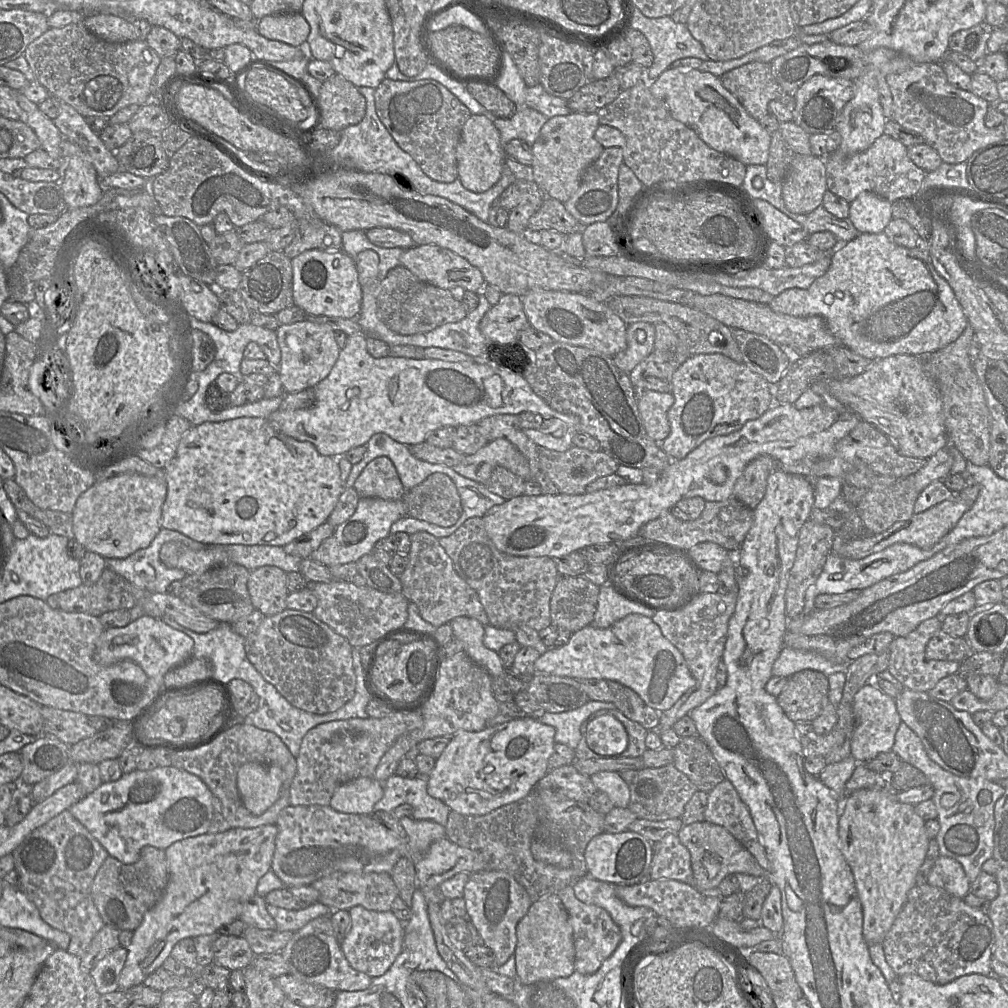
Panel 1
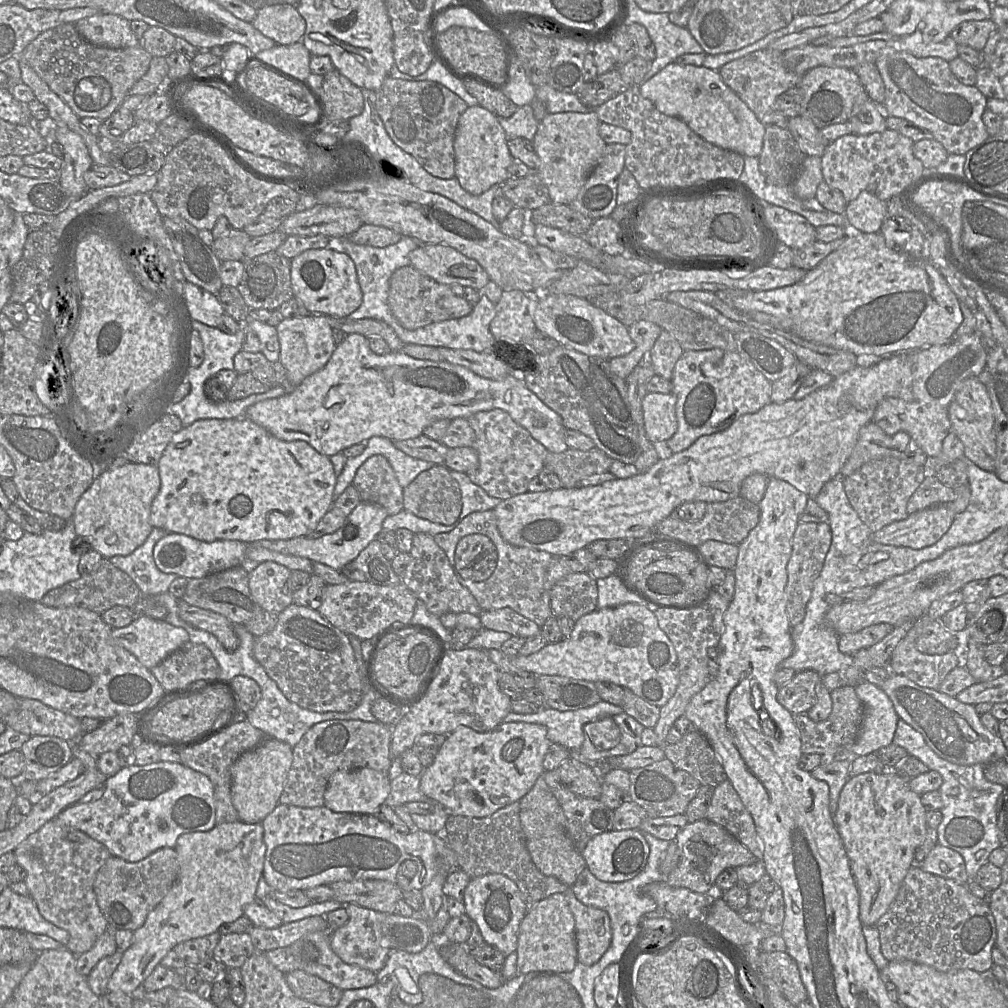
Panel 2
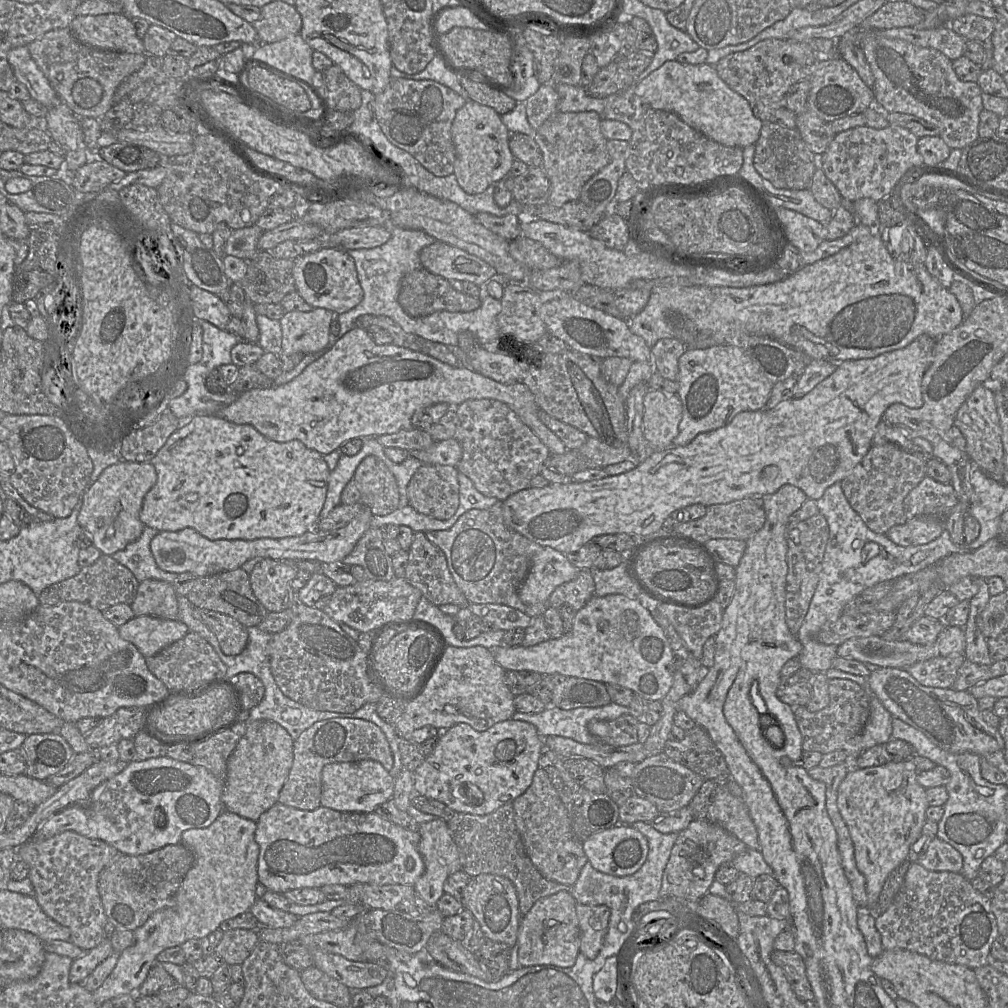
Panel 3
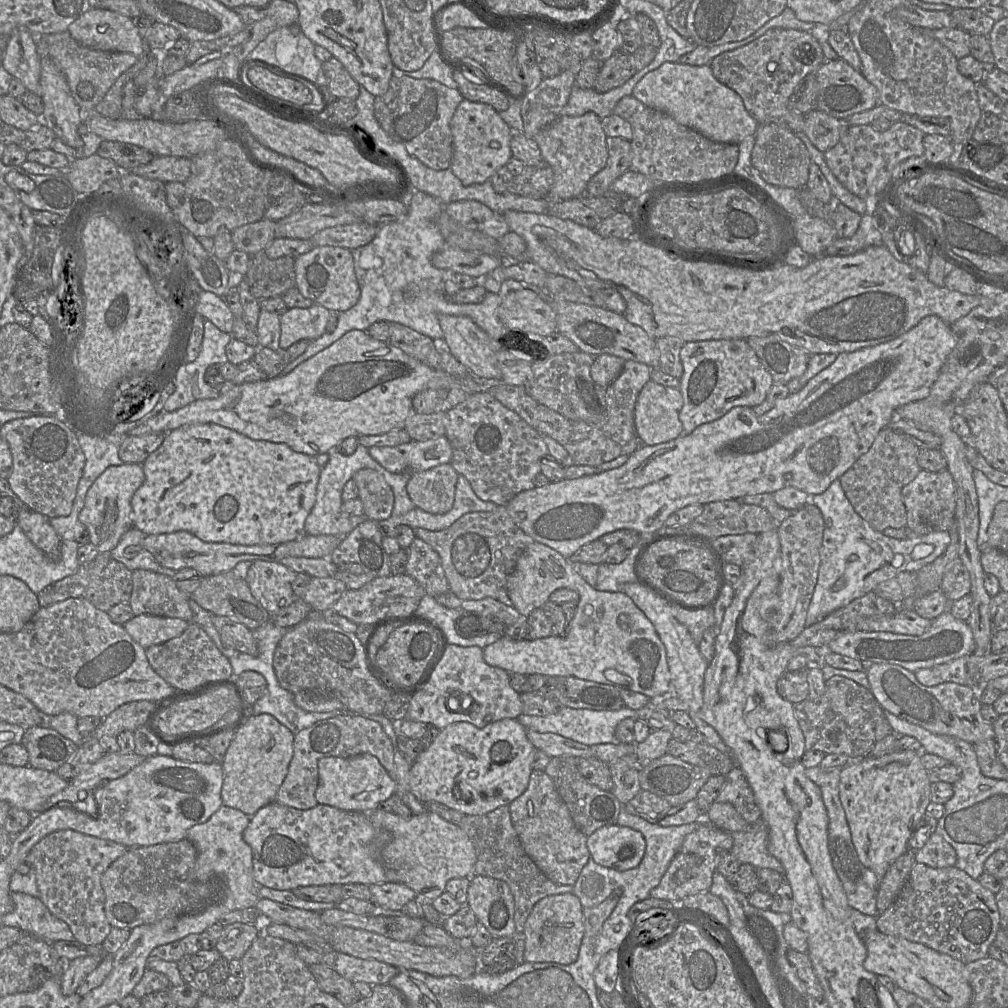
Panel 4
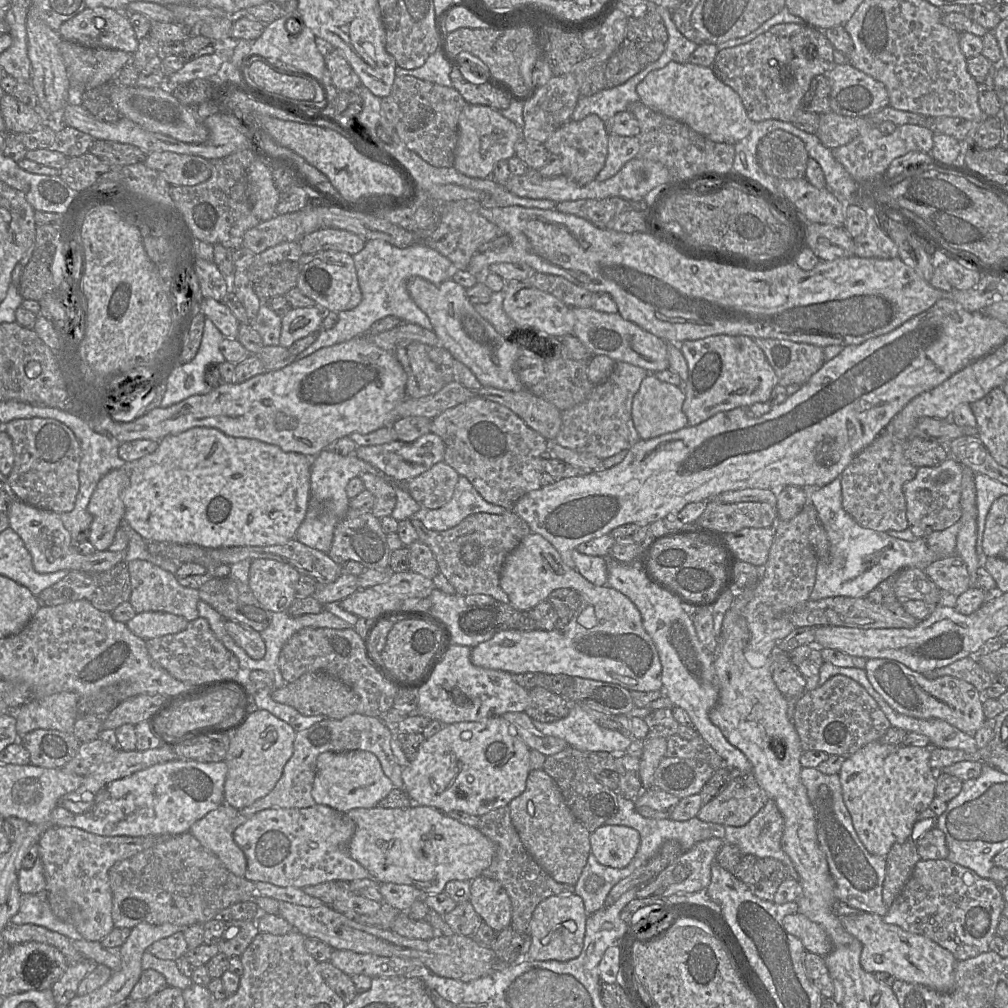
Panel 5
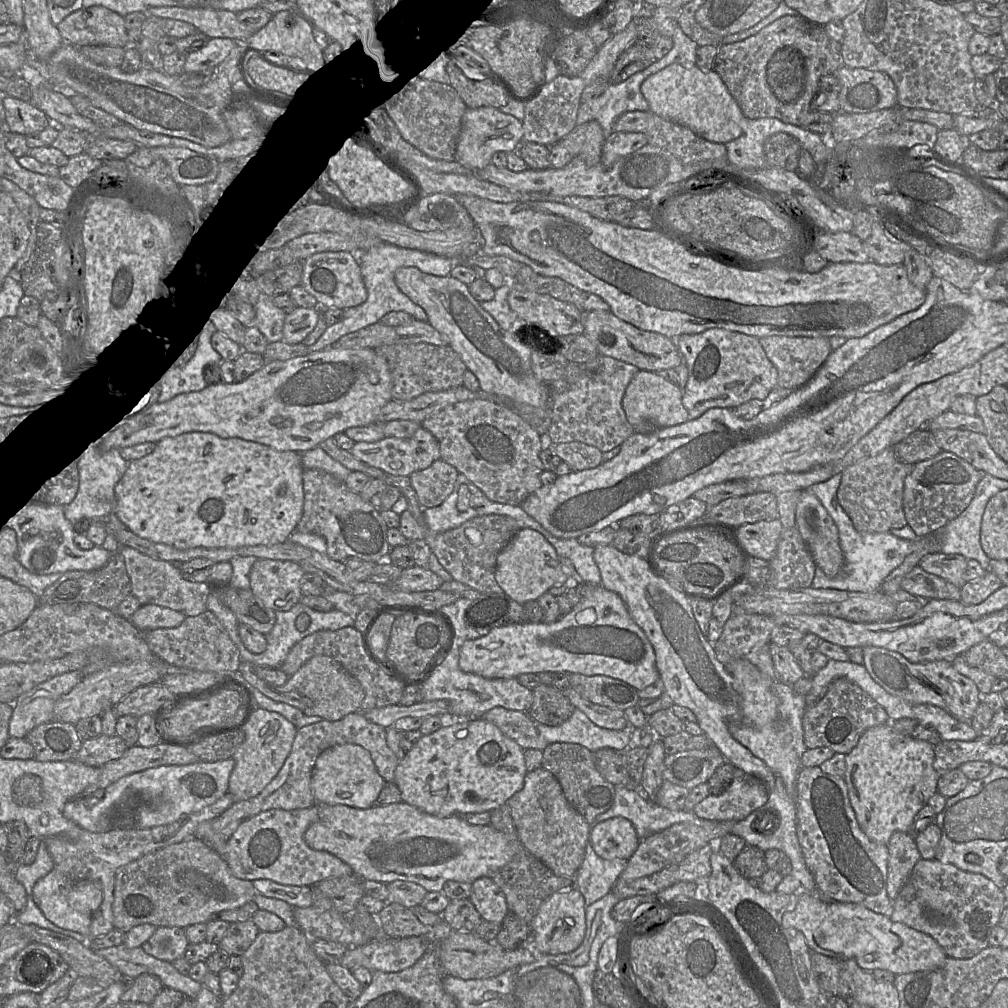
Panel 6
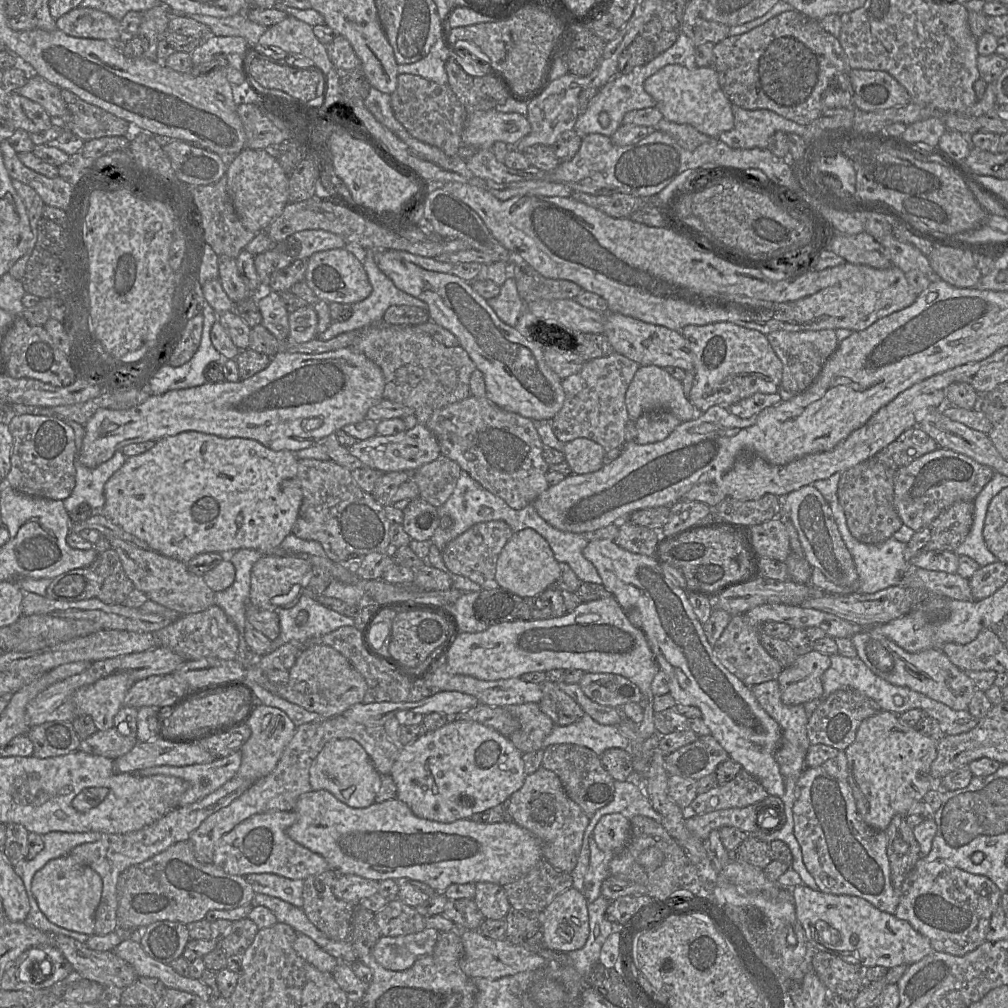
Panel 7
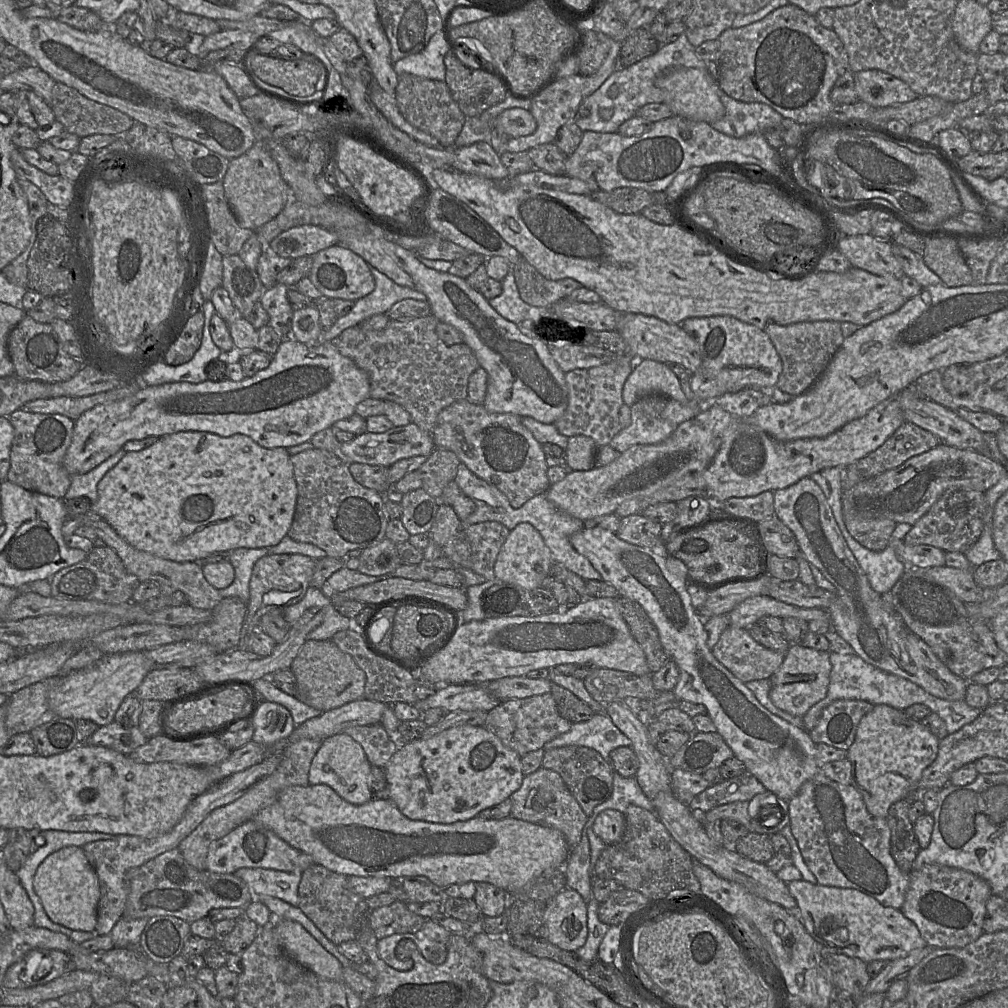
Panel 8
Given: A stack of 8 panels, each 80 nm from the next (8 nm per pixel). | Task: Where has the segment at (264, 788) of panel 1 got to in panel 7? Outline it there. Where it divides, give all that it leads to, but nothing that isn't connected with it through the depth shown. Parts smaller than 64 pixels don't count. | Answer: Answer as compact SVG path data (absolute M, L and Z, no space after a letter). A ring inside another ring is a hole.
M262 704L252 714L248 725L251 736L240 749L242 761L237 776L256 782L275 769L285 747L296 732L296 726L285 712Z

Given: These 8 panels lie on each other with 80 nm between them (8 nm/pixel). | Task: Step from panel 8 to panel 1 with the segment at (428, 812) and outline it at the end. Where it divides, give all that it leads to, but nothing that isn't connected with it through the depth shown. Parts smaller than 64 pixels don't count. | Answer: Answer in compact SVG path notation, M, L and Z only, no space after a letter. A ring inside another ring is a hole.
M533 717L512 719L480 732L455 733L427 777L427 792L461 815L486 815L506 804L524 798L548 772L548 759L555 745L556 730Z

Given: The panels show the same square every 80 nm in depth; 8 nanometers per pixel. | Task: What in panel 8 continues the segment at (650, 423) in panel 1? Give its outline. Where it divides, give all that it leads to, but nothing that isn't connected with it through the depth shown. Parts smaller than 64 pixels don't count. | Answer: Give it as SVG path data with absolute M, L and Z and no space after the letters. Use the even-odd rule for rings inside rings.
M637 360L622 391L624 403L631 407L638 400L653 394L664 395L682 404L689 404L679 378L667 364L654 360Z

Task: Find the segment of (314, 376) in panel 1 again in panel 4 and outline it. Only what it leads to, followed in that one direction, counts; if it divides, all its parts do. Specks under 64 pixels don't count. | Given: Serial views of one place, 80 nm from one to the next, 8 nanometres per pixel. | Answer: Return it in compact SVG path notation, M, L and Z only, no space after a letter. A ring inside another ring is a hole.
M313 304L308 308L288 308L280 316L279 347L287 349L302 340L316 340L326 332L330 310Z

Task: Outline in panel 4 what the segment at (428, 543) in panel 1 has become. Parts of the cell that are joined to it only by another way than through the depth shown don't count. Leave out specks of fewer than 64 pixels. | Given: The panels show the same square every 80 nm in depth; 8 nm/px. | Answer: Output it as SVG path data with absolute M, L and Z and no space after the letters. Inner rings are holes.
M415 537L407 550L406 574L418 582L426 594L437 597L450 591L440 556L431 546Z

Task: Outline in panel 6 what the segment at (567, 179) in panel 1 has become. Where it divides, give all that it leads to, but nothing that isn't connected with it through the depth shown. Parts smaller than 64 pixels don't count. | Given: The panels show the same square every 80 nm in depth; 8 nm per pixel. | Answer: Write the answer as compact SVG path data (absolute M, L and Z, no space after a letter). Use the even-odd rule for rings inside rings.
M596 120L588 121L575 128L557 143L566 148L573 157L581 156L587 165L596 165L601 161L605 137Z

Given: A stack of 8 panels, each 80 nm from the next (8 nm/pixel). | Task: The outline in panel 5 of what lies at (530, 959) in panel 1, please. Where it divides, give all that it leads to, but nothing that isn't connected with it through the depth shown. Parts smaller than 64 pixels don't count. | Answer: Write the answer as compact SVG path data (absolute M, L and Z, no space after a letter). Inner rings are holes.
M576 893L553 895L542 900L533 911L528 935L531 945L526 958L536 961L569 961L582 951L588 914L582 898Z

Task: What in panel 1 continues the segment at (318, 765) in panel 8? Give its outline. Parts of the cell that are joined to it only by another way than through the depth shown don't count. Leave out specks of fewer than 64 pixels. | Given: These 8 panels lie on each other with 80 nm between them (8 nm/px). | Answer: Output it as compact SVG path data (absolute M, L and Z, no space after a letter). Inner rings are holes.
M361 777L340 785L335 790L329 806L341 813L372 815L374 813L374 805L381 800L383 795L383 783L373 777Z

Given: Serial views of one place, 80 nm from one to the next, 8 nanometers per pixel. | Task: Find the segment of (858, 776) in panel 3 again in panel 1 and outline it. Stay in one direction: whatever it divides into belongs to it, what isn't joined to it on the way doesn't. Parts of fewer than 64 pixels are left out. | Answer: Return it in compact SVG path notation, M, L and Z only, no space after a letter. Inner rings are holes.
M890 788L860 789L845 797L839 817L842 853L855 879L862 905L863 937L868 945L882 944L905 905L909 891L919 884L929 837L915 806L902 803Z

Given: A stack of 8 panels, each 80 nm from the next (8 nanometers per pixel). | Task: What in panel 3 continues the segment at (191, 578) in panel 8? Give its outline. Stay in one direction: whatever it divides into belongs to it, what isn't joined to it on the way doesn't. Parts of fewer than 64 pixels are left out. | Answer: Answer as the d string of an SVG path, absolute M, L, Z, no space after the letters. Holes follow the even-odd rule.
M146 579L139 583L136 596L131 603L135 616L154 616L168 620L179 620L178 595L171 583Z

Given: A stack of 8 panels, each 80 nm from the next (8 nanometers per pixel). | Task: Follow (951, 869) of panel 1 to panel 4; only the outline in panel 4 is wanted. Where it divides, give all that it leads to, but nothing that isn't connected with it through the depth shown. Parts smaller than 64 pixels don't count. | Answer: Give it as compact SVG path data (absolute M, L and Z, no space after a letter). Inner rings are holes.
M935 831L926 844L915 852L915 861L932 868L945 868L956 865L957 854L954 848Z

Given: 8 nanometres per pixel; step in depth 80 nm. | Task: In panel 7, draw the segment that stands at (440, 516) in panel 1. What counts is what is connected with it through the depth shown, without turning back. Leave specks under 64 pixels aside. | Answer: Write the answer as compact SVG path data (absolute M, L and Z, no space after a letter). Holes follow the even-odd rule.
M440 454L434 461L424 464L414 471L412 478L419 488L419 496L437 508L443 505L452 494L461 470L456 462Z

